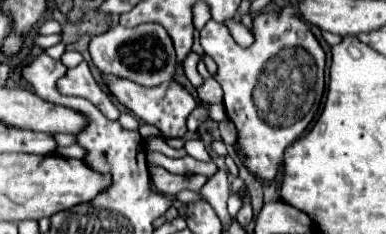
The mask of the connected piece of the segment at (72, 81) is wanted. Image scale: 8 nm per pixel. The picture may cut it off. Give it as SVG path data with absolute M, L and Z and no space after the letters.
M85 62L67 70L67 74L57 82L57 86L59 86L59 92L65 96L81 96L81 98L87 98L89 102L93 102L105 118L109 118L109 120L119 118L119 108L113 104L113 98L105 90L99 88L99 84L95 82L95 78Z

